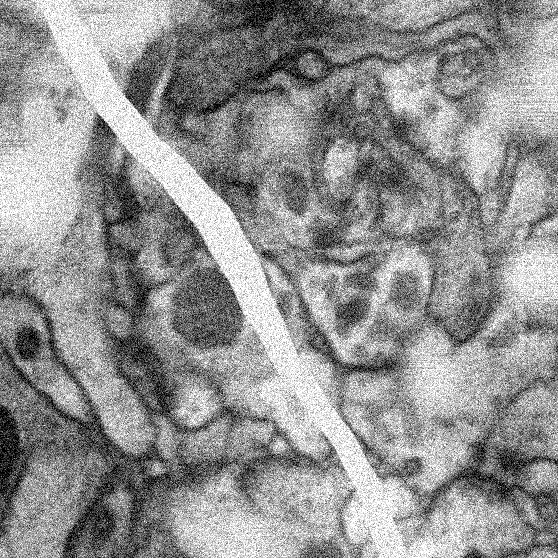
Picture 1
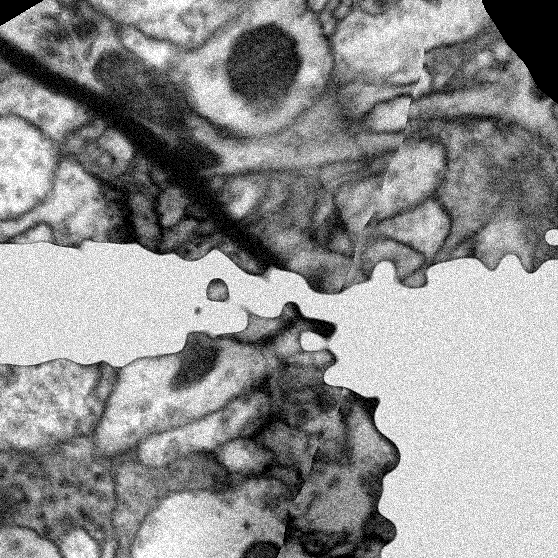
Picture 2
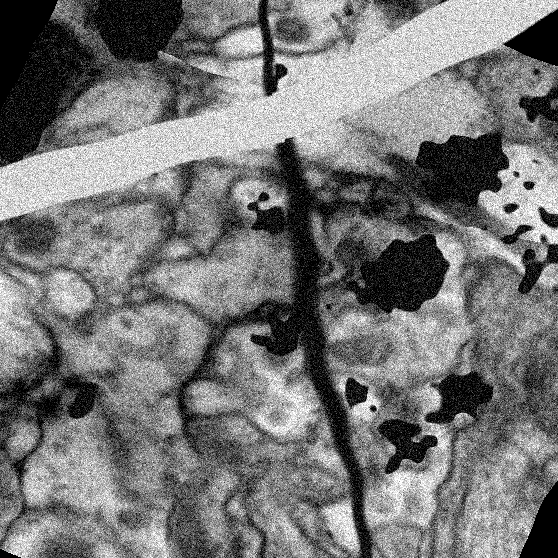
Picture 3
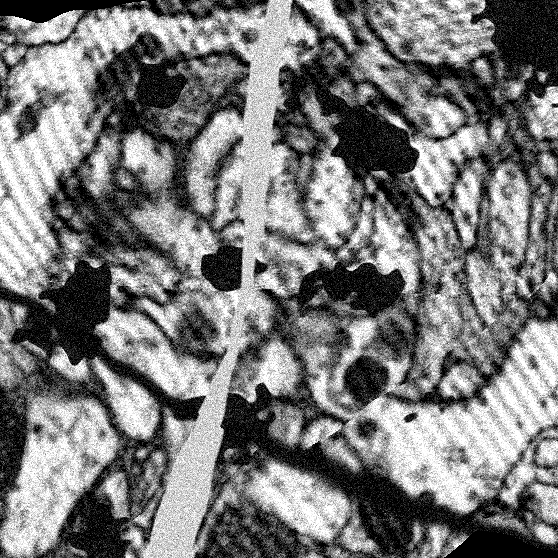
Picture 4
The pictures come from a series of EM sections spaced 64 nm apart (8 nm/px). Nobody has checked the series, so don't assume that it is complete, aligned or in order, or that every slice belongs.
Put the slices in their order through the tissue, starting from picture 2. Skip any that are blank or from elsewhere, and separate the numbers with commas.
2, 3, 1, 4

